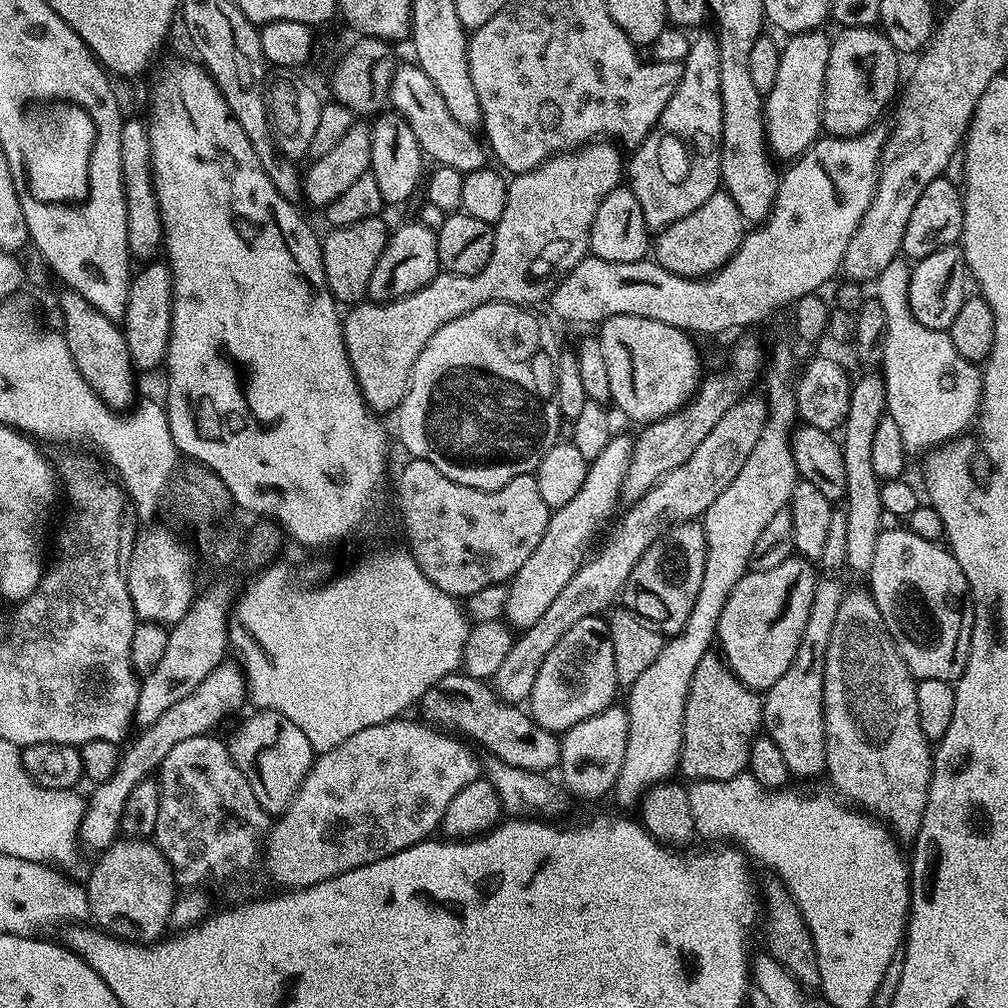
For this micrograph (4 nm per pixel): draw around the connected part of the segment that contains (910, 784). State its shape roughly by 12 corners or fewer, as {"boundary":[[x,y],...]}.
{"boundary":[[871,591],[826,646],[826,776],[915,841],[934,755]]}

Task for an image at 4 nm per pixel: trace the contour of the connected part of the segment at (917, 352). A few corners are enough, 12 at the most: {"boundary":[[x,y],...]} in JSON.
{"boundary":[[907,259],[874,282],[886,310],[887,415],[909,453],[969,431],[984,378],[908,305]]}

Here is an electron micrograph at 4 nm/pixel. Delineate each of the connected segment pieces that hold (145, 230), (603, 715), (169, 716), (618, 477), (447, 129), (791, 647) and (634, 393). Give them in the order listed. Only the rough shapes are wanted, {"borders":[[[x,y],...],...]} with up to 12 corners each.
{"borders":[[[120,125],[128,251],[161,255],[147,127]],[[604,708],[562,733],[563,787],[613,791],[626,758],[628,710]],[[239,663],[219,664],[123,749],[86,800],[80,840],[117,839],[130,790],[188,736],[246,700]],[[613,435],[582,490],[549,515],[510,581],[506,620],[534,626],[621,503],[631,435]],[[415,63],[390,82],[391,111],[410,122],[429,161],[463,173],[486,148],[450,114]],[[794,554],[730,590],[714,640],[747,688],[794,662],[817,569]],[[637,316],[598,328],[611,403],[677,412],[702,383],[693,337]]]}

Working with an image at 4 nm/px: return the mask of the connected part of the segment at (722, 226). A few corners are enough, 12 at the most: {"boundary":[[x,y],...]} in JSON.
{"boundary":[[727,192],[659,229],[657,264],[703,278],[736,253],[744,216]]}

